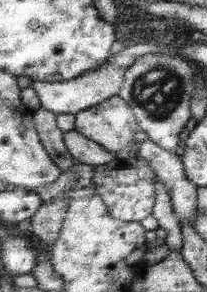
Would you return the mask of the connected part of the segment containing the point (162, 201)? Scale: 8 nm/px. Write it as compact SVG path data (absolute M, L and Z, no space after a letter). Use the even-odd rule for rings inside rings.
M157 181L157 204L153 211L153 217L158 221L160 227L168 232L167 246L171 251L182 251L185 241L181 219L175 212L169 187Z

